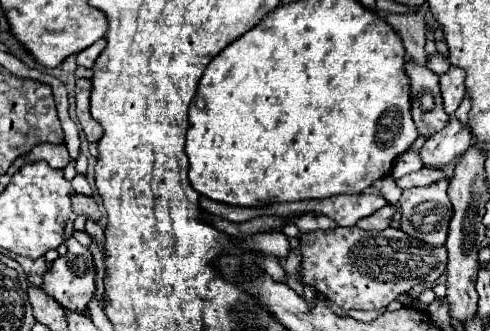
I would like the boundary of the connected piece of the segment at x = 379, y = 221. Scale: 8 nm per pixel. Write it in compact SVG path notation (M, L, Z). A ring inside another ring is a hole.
M385 206L377 214L365 216L365 220L359 220L357 228L363 228L363 230L385 230L391 224L391 218L393 218L393 210L391 210L391 206Z

